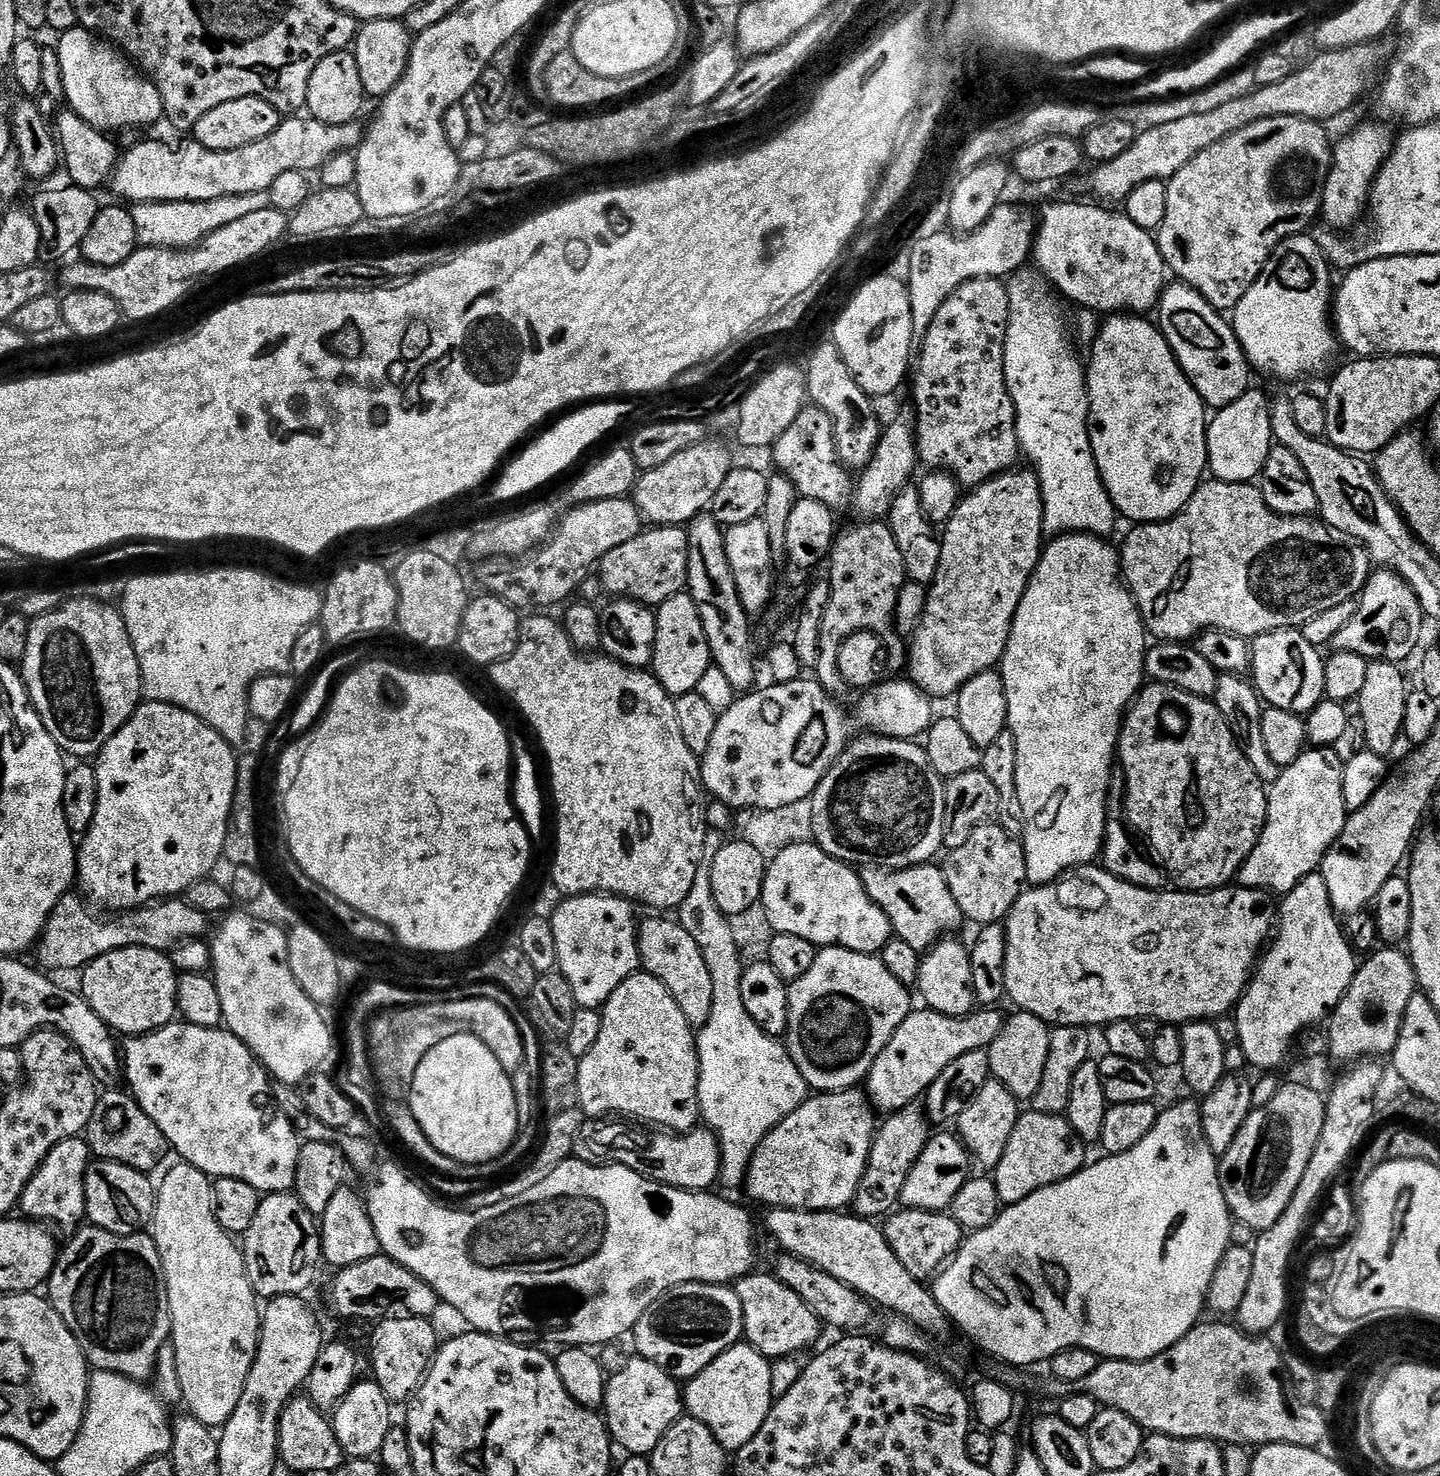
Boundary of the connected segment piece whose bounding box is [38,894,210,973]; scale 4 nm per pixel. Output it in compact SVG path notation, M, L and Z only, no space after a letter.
M64 896L50 914L48 925L44 927L44 933L38 941L41 969L51 970L53 973L68 972L71 968L80 970L90 962L102 958L102 954L110 954L123 948L149 948L167 953L185 940L198 940L209 935L210 918L207 914L202 910L194 910L194 906L180 898L169 898L135 910L124 910L113 915L116 917L111 920L108 916L91 912L84 905L85 897L80 896Z

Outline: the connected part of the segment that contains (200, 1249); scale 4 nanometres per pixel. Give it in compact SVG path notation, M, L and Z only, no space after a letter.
M176 1162L176 1165L164 1176L164 1181L156 1188L156 1212L152 1215L150 1225L151 1235L154 1237L162 1266L164 1267L164 1281L168 1291L168 1301L170 1302L170 1314L172 1315L172 1335L170 1343L176 1351L176 1361L178 1362L178 1382L180 1383L180 1396L188 1403L187 1411L198 1422L202 1422L207 1428L220 1430L230 1419L238 1400L242 1396L242 1390L246 1385L247 1375L250 1374L251 1364L255 1360L256 1348L259 1346L261 1309L257 1306L258 1297L252 1289L252 1283L248 1280L248 1271L244 1265L244 1254L241 1245L229 1233L222 1230L222 1226L216 1220L216 1212L212 1209L212 1186L213 1181L202 1170L198 1170L192 1164Z

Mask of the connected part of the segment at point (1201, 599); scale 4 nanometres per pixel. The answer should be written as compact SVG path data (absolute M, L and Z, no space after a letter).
M1215 478L1201 483L1200 489L1192 495L1187 506L1172 519L1162 520L1158 524L1136 524L1133 532L1124 539L1119 549L1122 576L1132 597L1136 599L1140 616L1144 620L1144 627L1160 642L1188 642L1205 630L1232 632L1236 636L1255 638L1267 632L1276 632L1279 628L1303 629L1304 624L1310 622L1310 618L1334 606L1342 606L1342 602L1355 600L1363 592L1364 585L1368 583L1370 568L1367 563L1360 564L1359 558L1356 557L1358 554L1361 555L1361 552L1360 545L1350 538L1350 534L1342 534L1342 530L1334 530L1319 519L1280 516L1276 512L1271 512L1266 506L1264 495L1260 493L1259 487L1251 483L1231 484Z

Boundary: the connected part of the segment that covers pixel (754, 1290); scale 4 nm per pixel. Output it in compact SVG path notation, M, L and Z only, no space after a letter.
M749 1274L735 1281L734 1291L744 1315L743 1339L756 1351L769 1358L795 1357L820 1336L822 1322L810 1306L792 1289L788 1289L775 1275Z

